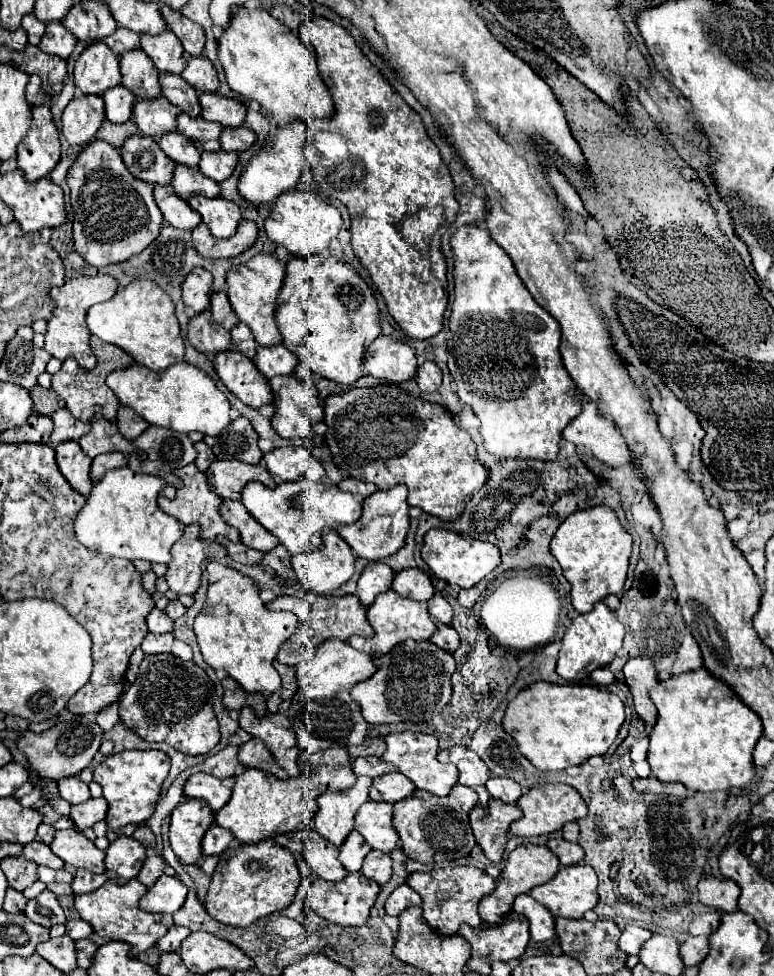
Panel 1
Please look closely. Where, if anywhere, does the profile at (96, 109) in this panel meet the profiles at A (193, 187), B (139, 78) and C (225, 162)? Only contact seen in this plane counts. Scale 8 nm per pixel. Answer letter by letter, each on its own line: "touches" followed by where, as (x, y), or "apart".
A: apart
B: apart
C: apart

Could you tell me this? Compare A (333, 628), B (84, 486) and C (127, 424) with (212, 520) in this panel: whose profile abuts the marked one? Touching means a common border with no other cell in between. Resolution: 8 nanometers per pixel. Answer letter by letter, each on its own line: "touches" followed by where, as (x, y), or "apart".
A: apart
B: apart
C: apart

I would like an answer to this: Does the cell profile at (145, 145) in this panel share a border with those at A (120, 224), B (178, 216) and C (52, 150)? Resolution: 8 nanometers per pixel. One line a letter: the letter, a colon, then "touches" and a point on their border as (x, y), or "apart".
A: touches (130, 171)
B: touches (162, 183)
C: apart

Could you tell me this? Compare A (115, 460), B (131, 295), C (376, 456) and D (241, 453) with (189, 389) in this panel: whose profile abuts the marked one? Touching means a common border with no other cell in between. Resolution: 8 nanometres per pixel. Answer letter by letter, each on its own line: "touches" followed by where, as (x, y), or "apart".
A: apart
B: touches (157, 370)
C: apart
D: touches (220, 431)

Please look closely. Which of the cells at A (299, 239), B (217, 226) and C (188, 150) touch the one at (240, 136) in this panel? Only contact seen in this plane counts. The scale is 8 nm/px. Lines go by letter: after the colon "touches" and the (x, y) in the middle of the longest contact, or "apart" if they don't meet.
A: apart
B: apart
C: apart

